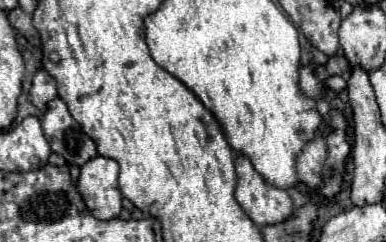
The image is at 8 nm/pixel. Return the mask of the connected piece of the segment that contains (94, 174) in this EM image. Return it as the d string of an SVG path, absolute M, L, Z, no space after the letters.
M103 156L89 160L81 168L77 190L97 220L111 220L121 214L121 190L117 176L119 164Z

